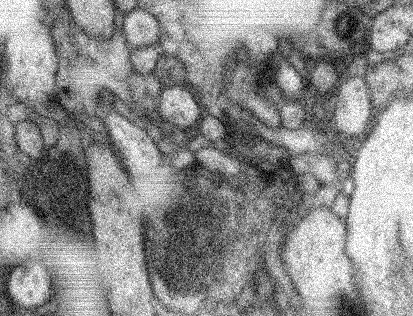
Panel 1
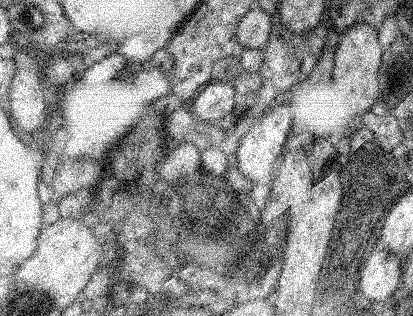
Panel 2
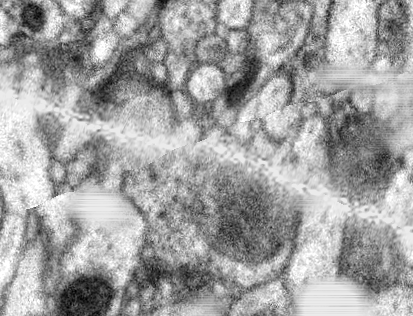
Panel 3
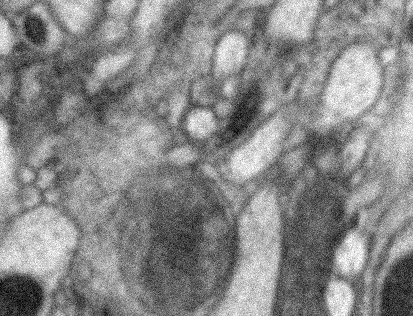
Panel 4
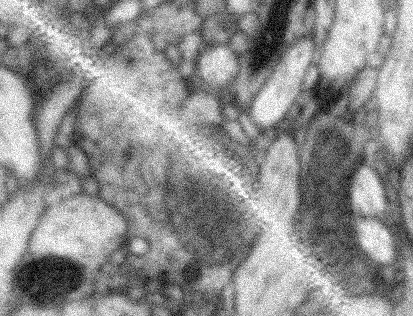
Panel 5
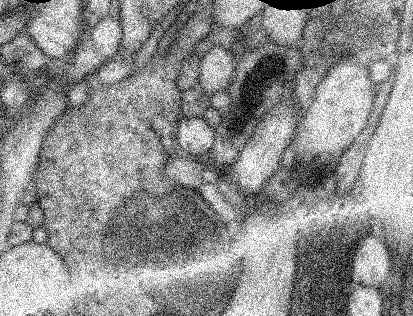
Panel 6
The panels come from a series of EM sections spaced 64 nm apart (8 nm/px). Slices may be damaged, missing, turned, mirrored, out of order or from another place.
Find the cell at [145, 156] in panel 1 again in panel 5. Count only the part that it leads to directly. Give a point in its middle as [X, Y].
[285, 84]

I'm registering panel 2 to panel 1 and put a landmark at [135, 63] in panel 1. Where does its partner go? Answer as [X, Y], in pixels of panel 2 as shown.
[260, 62]

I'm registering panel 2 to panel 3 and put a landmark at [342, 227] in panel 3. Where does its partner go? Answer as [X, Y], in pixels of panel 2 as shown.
[321, 257]

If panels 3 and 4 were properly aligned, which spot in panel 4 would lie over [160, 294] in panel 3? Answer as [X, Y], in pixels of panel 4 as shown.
[83, 313]

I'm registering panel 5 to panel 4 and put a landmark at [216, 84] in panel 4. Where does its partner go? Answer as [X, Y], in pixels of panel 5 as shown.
[234, 18]

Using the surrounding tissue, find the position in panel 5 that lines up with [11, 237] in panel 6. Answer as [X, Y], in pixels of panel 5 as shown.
[57, 187]

